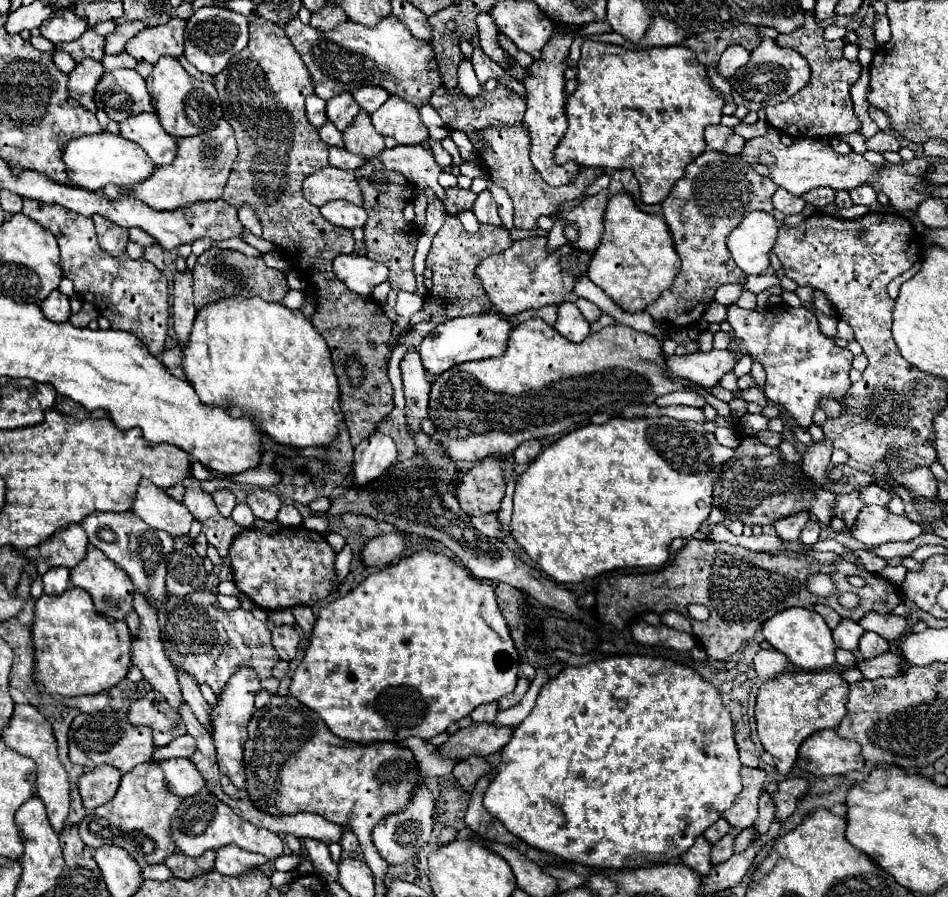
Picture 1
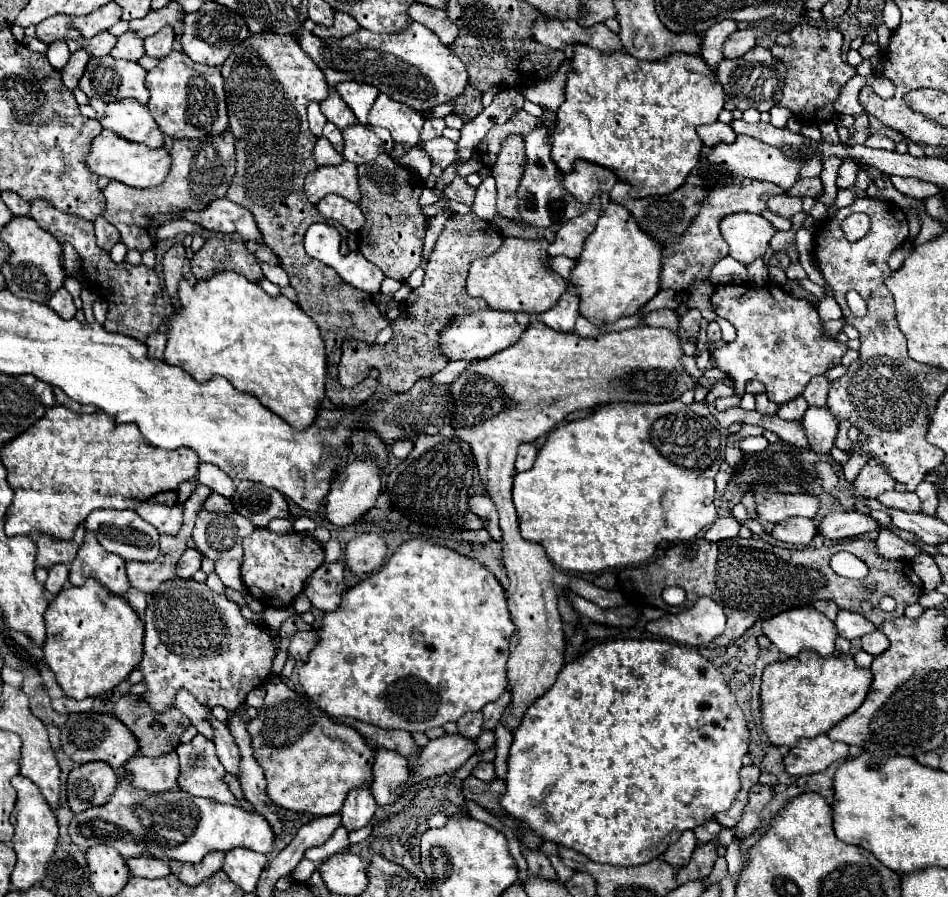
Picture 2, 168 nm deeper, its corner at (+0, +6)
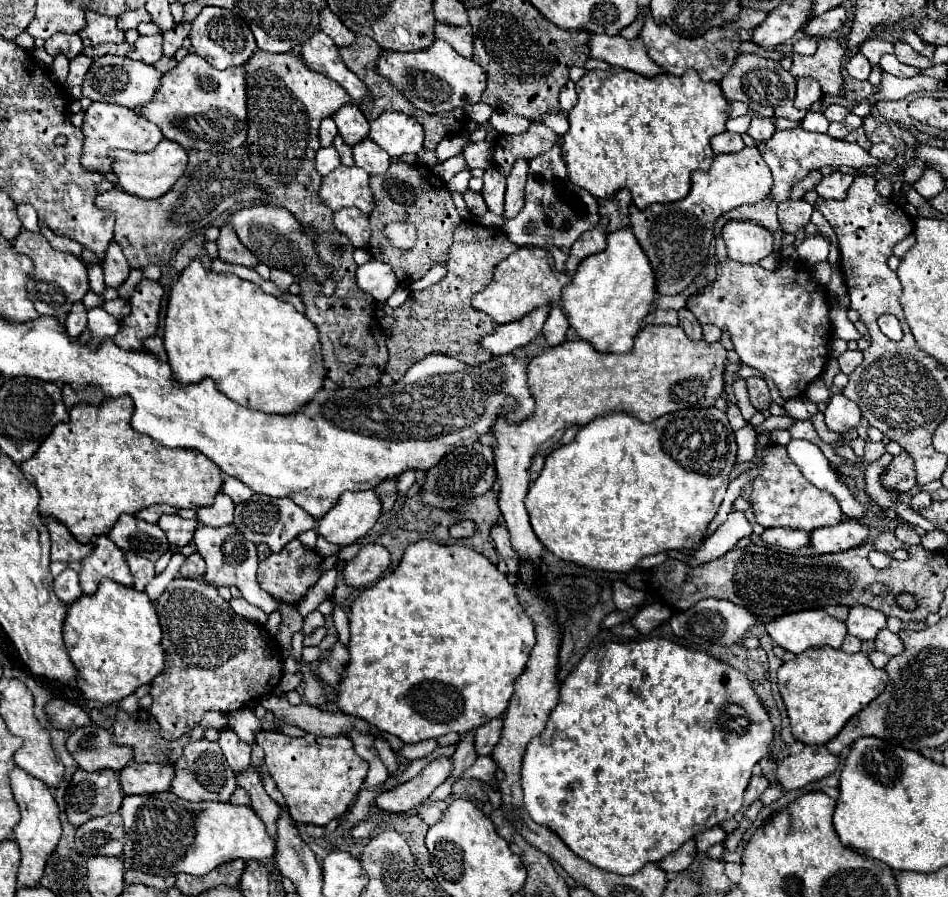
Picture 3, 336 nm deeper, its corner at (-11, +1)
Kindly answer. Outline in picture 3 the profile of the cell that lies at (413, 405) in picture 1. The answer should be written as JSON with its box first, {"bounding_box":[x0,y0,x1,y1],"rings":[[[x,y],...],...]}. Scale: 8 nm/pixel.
{"bounding_box":[399,470,415,494],"rings":[[[405,470],[401,476],[399,476],[399,494],[405,494],[411,486],[415,484],[415,470]]]}

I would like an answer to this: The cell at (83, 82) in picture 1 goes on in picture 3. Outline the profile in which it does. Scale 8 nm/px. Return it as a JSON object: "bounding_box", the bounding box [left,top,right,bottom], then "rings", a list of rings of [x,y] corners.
{"bounding_box":[67,54,91,98],"rings":[[[79,54],[75,60],[71,60],[71,70],[69,70],[69,76],[67,76],[67,88],[71,92],[73,98],[81,98],[81,84],[83,84],[83,78],[91,66],[91,58],[85,56],[85,54]]]}

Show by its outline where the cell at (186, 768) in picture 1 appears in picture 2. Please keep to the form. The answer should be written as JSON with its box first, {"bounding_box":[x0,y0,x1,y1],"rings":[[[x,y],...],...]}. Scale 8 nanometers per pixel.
{"bounding_box":[122,753,178,791],"rings":[[[176,753],[160,755],[160,757],[142,757],[134,755],[122,767],[124,775],[136,785],[136,789],[154,791],[172,791],[176,789],[178,779],[178,757]]]}

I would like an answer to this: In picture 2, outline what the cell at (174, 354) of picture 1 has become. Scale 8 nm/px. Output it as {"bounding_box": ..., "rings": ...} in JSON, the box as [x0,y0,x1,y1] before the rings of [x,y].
{"bounding_box":[146,333,166,359],"rings":[[[154,333],[152,337],[148,337],[146,347],[148,347],[148,353],[152,357],[162,359],[164,357],[164,347],[166,347],[166,335],[164,333]]]}

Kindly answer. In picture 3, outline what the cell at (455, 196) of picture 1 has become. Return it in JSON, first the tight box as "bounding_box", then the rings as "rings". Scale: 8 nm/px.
{"bounding_box":[463,190,487,216],"rings":[[[467,190],[467,192],[463,194],[463,198],[465,198],[465,202],[467,202],[467,208],[469,208],[469,212],[471,212],[473,216],[481,216],[481,214],[485,214],[485,212],[487,212],[487,206],[485,206],[485,202],[483,202],[483,196],[481,196],[479,192]]]}

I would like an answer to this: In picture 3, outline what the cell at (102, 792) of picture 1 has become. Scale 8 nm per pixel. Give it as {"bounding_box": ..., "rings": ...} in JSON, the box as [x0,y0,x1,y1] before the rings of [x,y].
{"bounding_box":[65,768,125,826],"rings":[[[79,768],[65,794],[67,818],[73,826],[81,826],[91,818],[117,812],[123,798],[125,794],[121,790],[119,772],[107,768],[89,774]]]}

